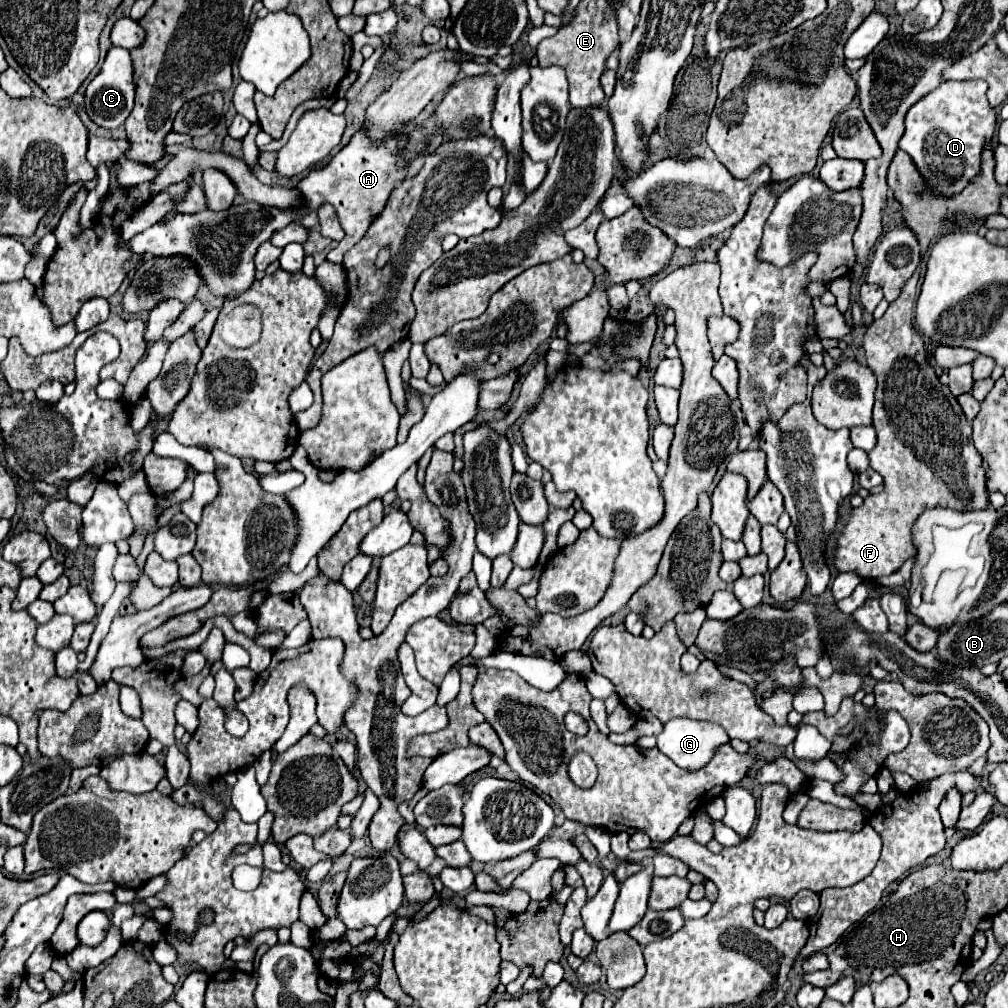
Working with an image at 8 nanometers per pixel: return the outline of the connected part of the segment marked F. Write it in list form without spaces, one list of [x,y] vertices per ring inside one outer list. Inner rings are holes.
[[[918,271],[908,279],[900,297],[890,303],[886,313],[876,319],[864,333],[864,351],[866,363],[878,377],[876,387],[876,403],[872,413],[872,427],[876,429],[878,443],[868,453],[870,467],[884,477],[884,491],[878,495],[868,495],[864,503],[852,509],[848,523],[844,525],[840,537],[836,539],[834,551],[834,567],[838,571],[854,571],[862,579],[878,579],[882,575],[892,575],[896,569],[902,567],[904,561],[916,555],[912,545],[910,529],[914,519],[920,511],[928,507],[952,507],[956,511],[972,511],[972,509],[986,509],[988,507],[988,493],[986,493],[986,477],[980,453],[972,445],[972,427],[964,417],[962,407],[958,405],[956,397],[950,393],[946,385],[940,383],[934,367],[926,363],[924,341],[920,333],[912,325],[912,311],[916,305],[916,285],[918,285]]]

